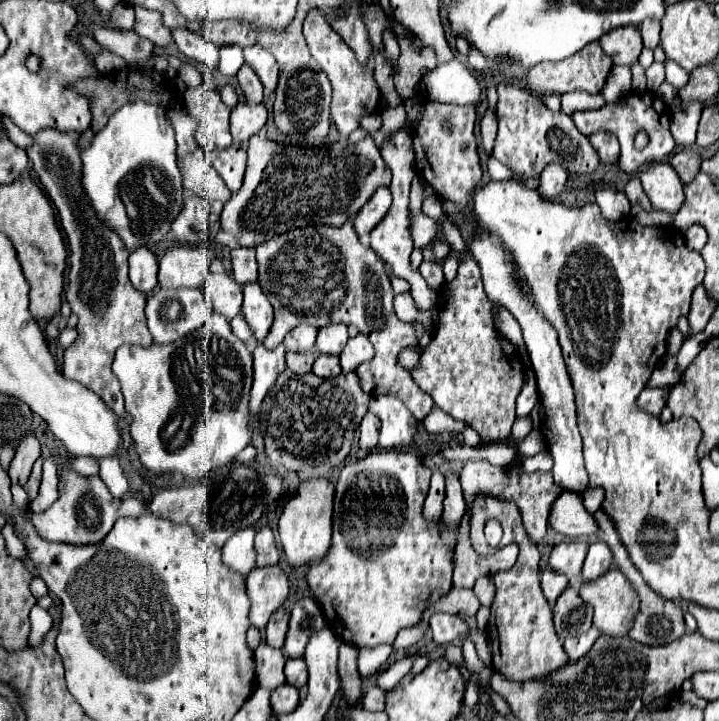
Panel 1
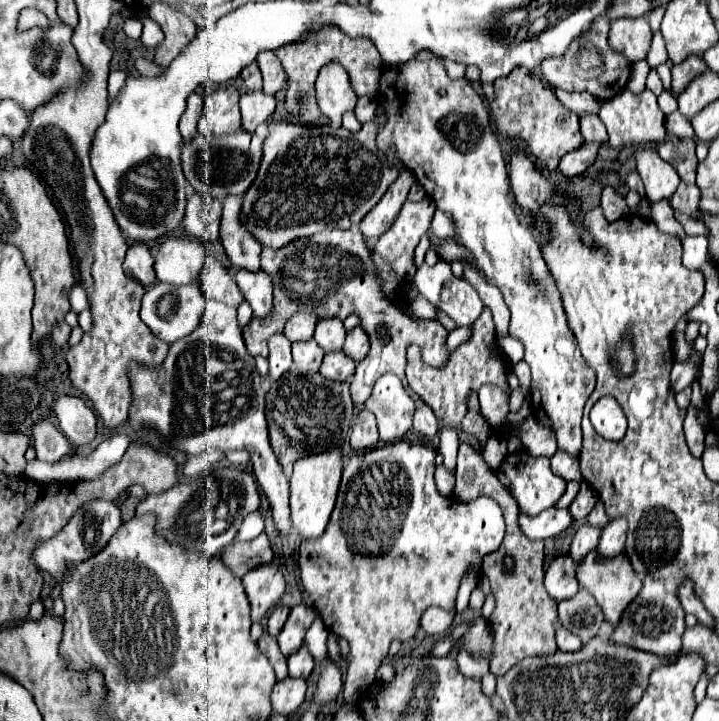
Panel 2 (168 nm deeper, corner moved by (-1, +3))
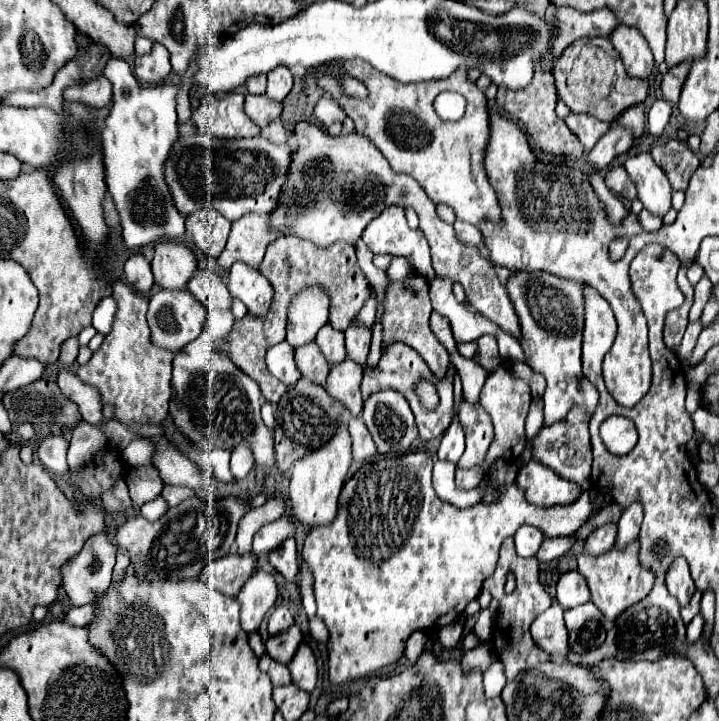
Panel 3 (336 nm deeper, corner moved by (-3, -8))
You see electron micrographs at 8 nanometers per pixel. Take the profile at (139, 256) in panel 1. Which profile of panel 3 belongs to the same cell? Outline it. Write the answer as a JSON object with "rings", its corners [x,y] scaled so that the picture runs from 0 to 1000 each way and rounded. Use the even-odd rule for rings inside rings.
{"rings":[[[196,351],[182,354],[182,356],[174,362],[174,384],[177,384],[177,393],[179,393],[188,404],[193,404],[193,406],[199,406],[199,409],[204,409],[204,406],[210,404],[210,398],[213,398],[210,368],[207,368],[207,362],[204,362]]]}

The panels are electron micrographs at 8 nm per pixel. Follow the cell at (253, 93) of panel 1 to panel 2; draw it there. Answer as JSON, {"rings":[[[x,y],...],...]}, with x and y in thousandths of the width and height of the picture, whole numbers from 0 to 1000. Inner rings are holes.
{"rings":[[[357,86],[346,89],[344,94],[338,94],[338,100],[335,100],[335,108],[338,108],[341,119],[344,119],[349,128],[357,128],[357,125],[363,125],[363,100],[360,100],[360,92],[357,92]]]}

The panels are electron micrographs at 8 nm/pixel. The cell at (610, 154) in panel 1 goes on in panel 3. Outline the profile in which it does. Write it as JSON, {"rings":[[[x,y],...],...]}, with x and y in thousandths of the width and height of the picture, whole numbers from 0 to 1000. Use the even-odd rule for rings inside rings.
{"rings":[[[794,157],[794,160],[789,160],[786,171],[805,190],[805,196],[811,198],[811,204],[816,209],[822,209],[825,201],[847,182],[847,171],[833,168],[833,165],[822,162],[822,160],[800,160],[800,157]]]}

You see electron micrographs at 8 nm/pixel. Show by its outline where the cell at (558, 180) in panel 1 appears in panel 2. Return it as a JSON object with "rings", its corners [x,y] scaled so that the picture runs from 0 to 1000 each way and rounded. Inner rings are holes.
{"rings":[[[808,200],[808,205],[786,214],[777,225],[777,236],[786,244],[803,244],[811,241],[830,219],[836,200]]]}

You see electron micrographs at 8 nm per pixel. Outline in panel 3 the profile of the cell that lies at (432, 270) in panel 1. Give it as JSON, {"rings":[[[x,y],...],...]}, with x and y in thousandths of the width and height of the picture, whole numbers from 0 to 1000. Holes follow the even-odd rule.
{"rings":[[[538,287],[524,304],[519,304],[510,318],[505,320],[505,334],[508,340],[519,348],[519,351],[541,351],[541,354],[561,354],[566,359],[572,359],[574,370],[580,376],[586,376],[586,381],[599,390],[605,384],[605,376],[601,369],[599,356],[597,356],[597,340],[591,334],[591,326],[588,320],[583,318],[572,318],[566,312],[566,304],[563,304],[563,290],[561,287]]]}

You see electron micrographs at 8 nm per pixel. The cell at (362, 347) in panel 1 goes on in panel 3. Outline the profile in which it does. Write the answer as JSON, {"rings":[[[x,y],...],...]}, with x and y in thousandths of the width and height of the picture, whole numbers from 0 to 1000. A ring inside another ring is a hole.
{"rings":[[[485,451],[485,456],[480,459],[480,479],[483,479],[483,495],[499,506],[508,506],[513,495],[516,456]]]}

